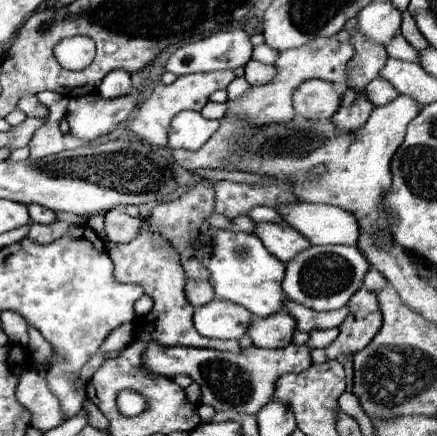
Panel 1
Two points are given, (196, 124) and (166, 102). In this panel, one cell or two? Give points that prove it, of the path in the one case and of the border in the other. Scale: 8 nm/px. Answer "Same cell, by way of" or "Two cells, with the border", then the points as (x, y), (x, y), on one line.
Two cells, with the border (169, 149), (169, 128), (171, 128), (172, 119), (176, 115), (179, 115), (182, 111), (185, 110), (200, 112)

